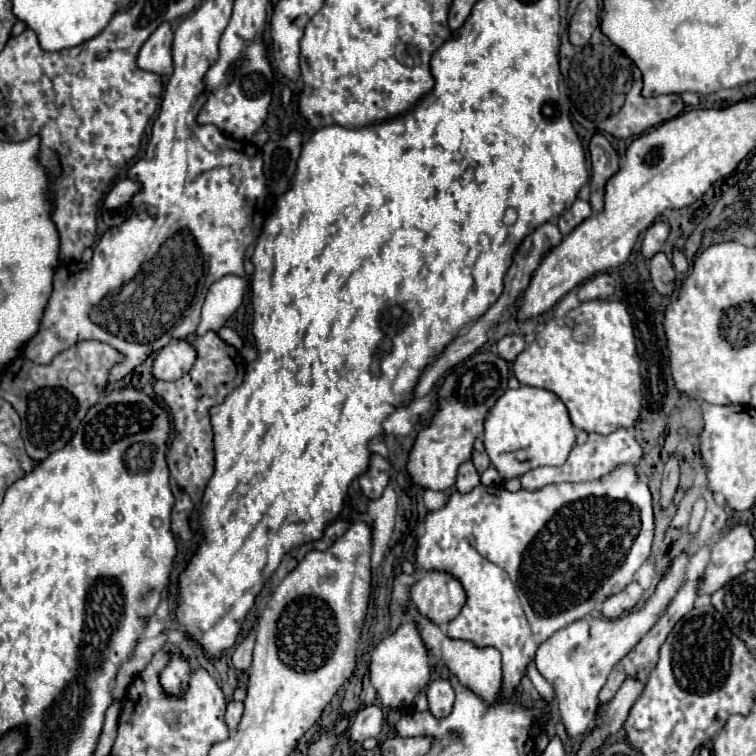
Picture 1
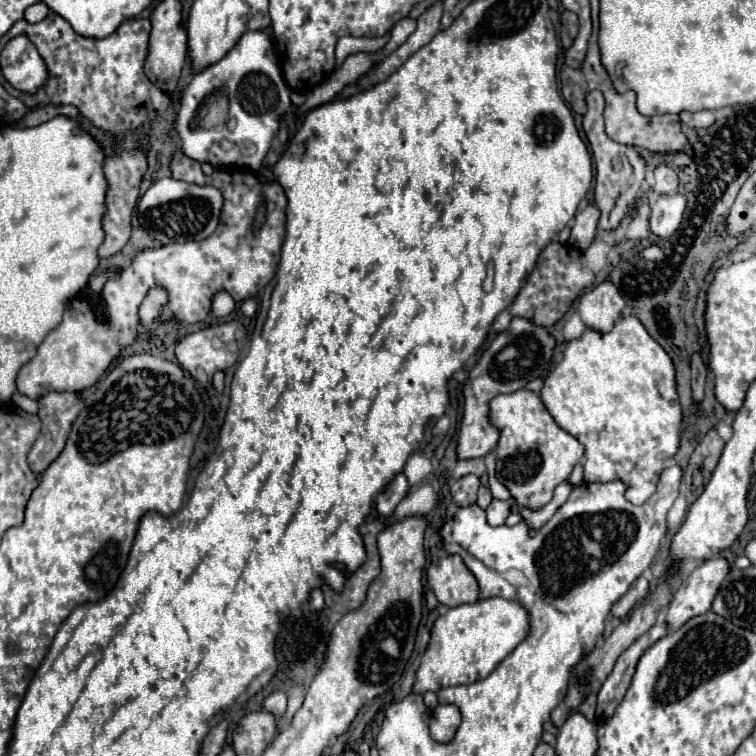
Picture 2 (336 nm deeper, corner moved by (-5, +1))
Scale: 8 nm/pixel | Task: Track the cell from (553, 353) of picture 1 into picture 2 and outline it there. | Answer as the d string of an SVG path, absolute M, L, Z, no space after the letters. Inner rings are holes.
M635 316L619 320L607 334L587 330L579 340L571 340L561 364L545 378L541 400L553 420L585 446L585 482L621 480L627 486L625 498L633 504L643 504L655 492L665 460L675 456L679 448L683 412L675 388L673 360Z

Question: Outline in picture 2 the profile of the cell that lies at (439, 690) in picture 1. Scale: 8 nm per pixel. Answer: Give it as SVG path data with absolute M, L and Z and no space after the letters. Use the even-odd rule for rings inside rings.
M439 704L431 712L431 738L437 742L451 742L461 724L459 708L453 704Z

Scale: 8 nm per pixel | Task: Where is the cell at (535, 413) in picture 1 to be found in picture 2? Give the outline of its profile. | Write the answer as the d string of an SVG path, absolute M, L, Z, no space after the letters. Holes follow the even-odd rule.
M525 388L493 398L491 420L501 430L501 438L495 448L499 482L505 484L505 488L521 508L543 508L547 502L551 502L555 486L569 478L585 448L577 438L573 438L553 422L539 394Z

